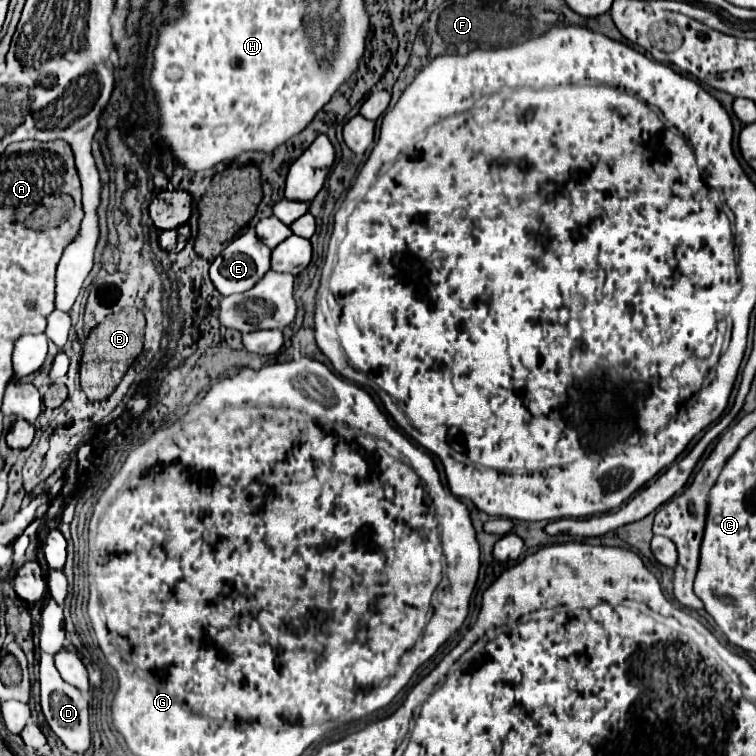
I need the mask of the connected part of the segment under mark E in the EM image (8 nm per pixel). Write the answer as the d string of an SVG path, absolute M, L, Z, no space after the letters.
M249 228L245 234L241 234L239 238L235 238L211 264L209 276L211 282L215 284L215 288L223 294L223 296L231 296L237 292L245 292L251 290L269 270L271 270L271 250L257 238L255 230Z

